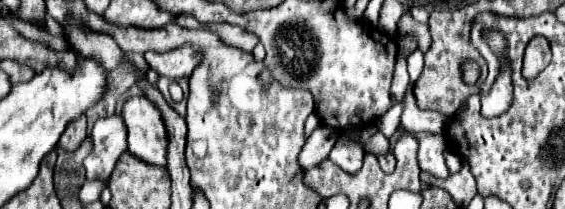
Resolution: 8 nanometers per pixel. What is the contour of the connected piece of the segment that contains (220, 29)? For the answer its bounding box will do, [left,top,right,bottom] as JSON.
[205,23,259,51]

